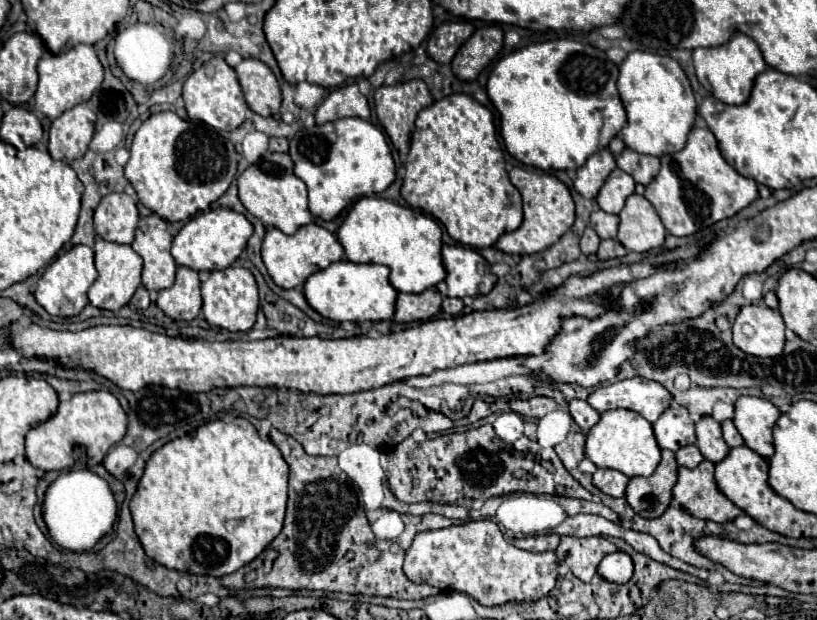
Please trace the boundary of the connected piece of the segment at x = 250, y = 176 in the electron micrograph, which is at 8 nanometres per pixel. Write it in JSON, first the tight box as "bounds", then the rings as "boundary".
{"bounds":[237,152,313,234],"boundary":[[[267,152],[237,178],[237,186],[241,204],[265,226],[279,228],[285,234],[295,234],[301,226],[313,222],[313,216],[307,208],[307,186],[293,174],[293,162],[289,154]]]}

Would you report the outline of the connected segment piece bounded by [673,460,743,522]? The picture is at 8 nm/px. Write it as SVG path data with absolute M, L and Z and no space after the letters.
M703 460L697 468L679 468L677 484L673 486L673 498L697 518L713 522L729 522L743 514L731 500L727 500L713 478L715 464Z

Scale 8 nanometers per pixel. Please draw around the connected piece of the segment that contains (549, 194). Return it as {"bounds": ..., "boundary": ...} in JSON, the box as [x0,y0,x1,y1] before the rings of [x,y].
{"bounds":[497,168,575,256],"boundary":[[[513,168],[509,172],[509,178],[511,178],[513,186],[523,196],[525,218],[517,230],[507,232],[497,240],[497,248],[505,254],[511,254],[511,256],[525,256],[525,254],[543,252],[545,248],[555,244],[573,226],[575,204],[573,204],[571,192],[555,176],[539,172],[539,170],[531,170],[531,168]]]}

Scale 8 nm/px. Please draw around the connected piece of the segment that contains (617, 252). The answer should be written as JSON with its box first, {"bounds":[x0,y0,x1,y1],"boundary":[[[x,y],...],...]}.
{"bounds":[597,240,625,260],"boundary":[[[601,240],[599,250],[597,250],[597,258],[599,260],[609,260],[609,258],[619,258],[625,256],[625,248],[619,240]]]}

